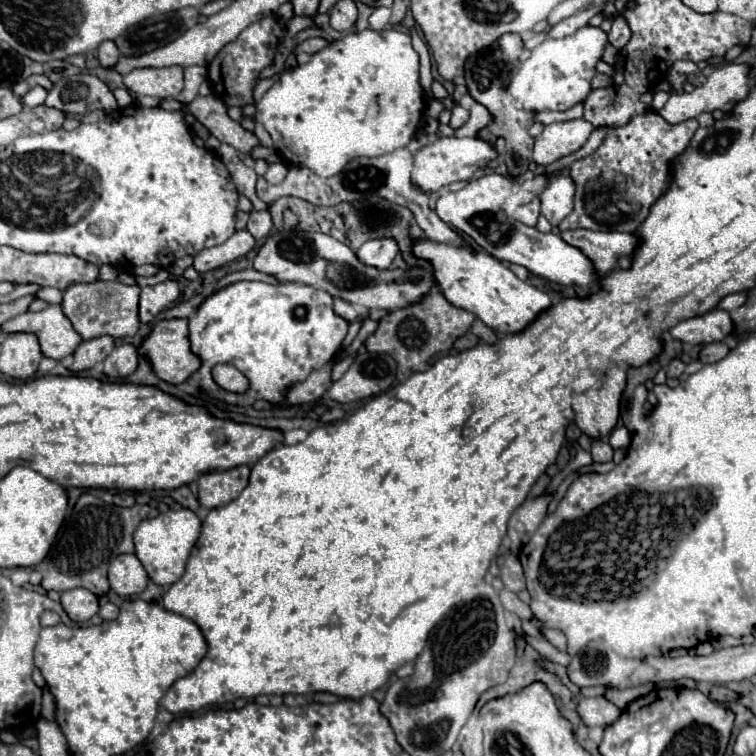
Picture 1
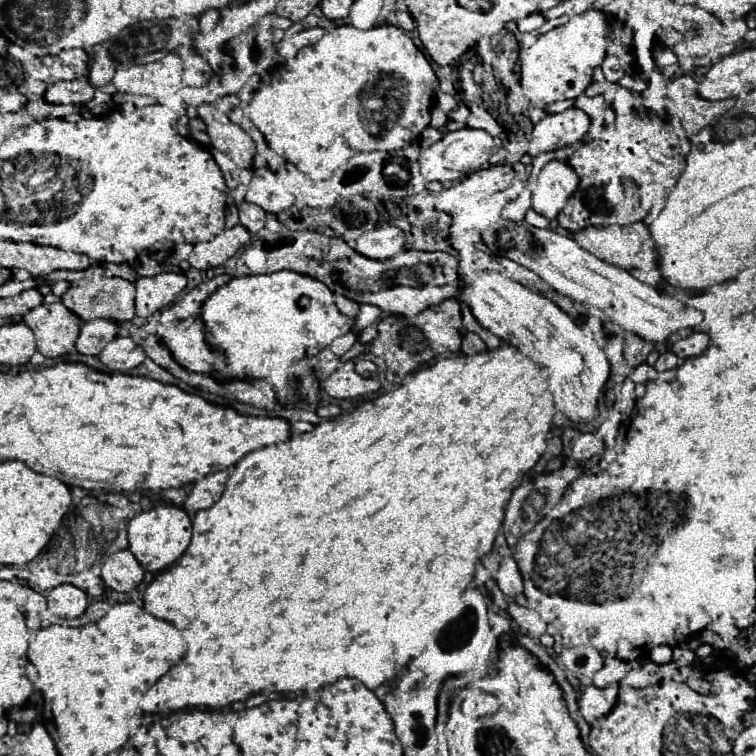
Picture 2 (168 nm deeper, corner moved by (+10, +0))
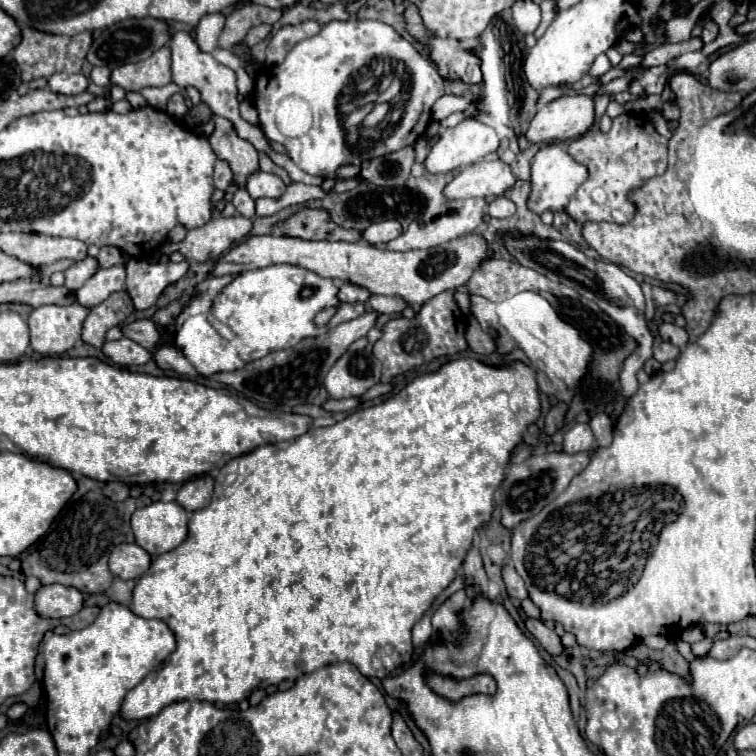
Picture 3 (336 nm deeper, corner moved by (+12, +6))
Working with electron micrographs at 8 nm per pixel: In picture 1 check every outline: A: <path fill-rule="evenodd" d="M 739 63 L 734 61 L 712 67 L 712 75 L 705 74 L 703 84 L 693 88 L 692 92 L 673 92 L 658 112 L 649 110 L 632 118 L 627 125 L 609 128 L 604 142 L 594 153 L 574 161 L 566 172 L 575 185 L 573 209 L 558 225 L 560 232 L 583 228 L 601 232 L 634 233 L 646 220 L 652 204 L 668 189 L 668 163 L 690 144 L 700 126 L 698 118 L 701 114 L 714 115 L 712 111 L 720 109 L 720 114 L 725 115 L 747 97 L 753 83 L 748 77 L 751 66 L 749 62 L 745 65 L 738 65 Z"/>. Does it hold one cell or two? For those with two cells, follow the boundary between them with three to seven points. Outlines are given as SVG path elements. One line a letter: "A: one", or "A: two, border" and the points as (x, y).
A: two, border (658, 112), (671, 124), (679, 123), (688, 118), (695, 117), (697, 119)

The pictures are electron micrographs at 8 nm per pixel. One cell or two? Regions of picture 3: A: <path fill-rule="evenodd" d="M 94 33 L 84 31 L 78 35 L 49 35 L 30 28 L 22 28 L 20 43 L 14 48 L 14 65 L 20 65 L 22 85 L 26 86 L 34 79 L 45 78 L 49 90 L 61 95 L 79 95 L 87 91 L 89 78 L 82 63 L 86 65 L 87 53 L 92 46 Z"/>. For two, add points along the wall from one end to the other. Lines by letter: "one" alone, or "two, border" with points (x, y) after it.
A: two, border (83, 71), (74, 73), (56, 72), (47, 80)

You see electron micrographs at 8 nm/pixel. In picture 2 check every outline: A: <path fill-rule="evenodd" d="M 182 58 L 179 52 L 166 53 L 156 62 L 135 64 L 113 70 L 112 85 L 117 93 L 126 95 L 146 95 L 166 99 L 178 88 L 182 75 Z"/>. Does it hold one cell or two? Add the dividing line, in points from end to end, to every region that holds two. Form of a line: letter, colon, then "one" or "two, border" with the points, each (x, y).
A: one

